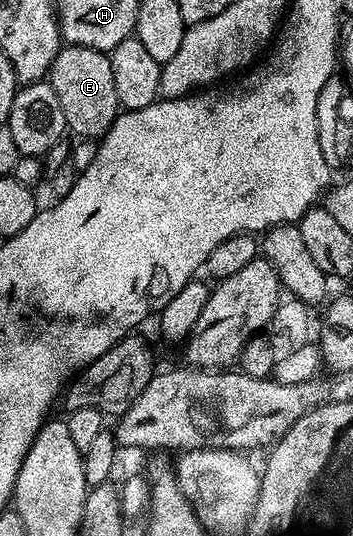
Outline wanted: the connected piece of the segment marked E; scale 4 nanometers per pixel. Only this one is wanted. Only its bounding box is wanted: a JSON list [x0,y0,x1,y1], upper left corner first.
[47,46,121,140]

